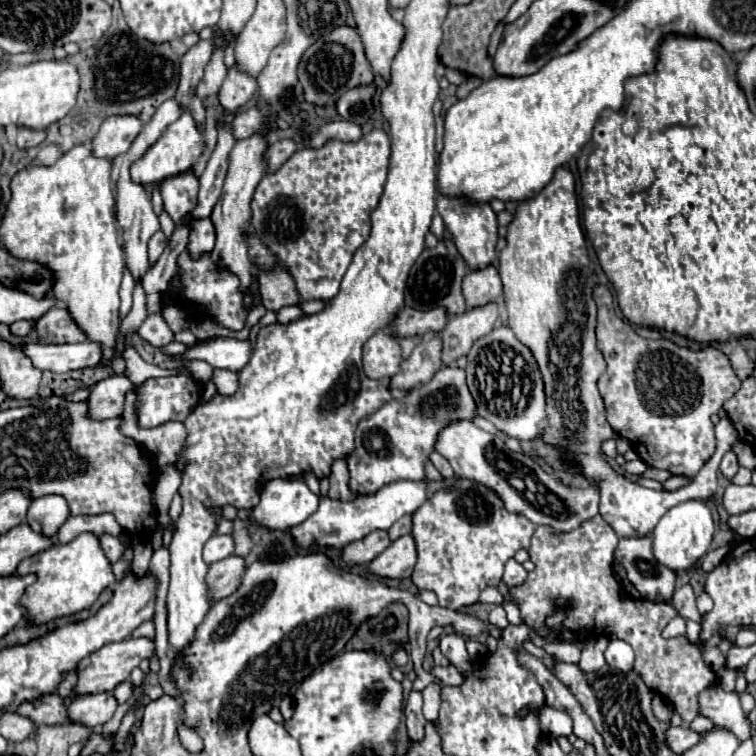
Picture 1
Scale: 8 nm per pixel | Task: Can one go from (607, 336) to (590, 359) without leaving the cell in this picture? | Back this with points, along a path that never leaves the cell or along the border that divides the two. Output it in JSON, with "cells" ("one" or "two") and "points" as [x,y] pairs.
{"cells":"two","points":[[597,284],[593,292],[594,301],[597,305],[596,347],[605,361],[605,373],[597,380],[597,390],[600,392],[605,412]]}

